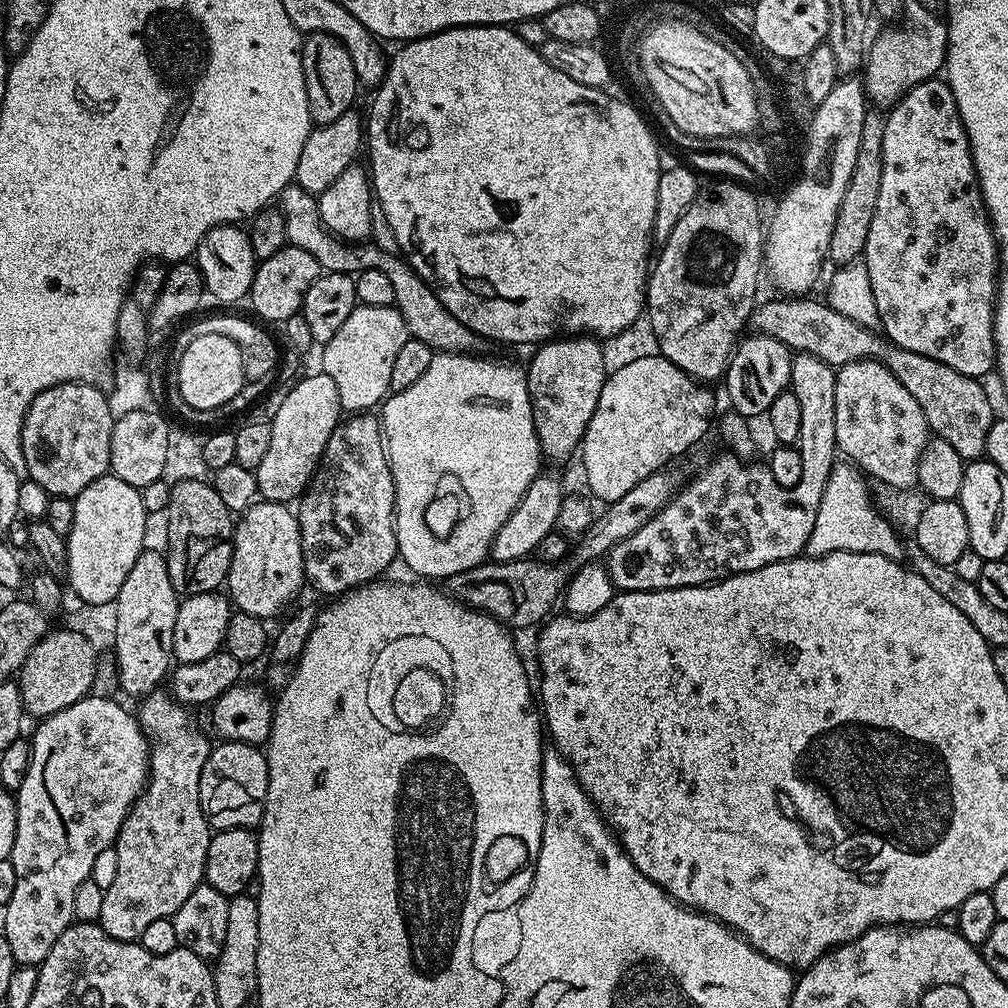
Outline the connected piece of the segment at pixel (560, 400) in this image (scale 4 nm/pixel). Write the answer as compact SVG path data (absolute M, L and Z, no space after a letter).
M568 334L539 345L533 352L536 353L533 354L532 361L526 364L526 375L540 451L547 459L549 456L552 460L564 460L572 451L575 453L581 447L584 432L590 425L590 418L593 417L599 395L602 394L606 373L603 368L601 341L587 334Z

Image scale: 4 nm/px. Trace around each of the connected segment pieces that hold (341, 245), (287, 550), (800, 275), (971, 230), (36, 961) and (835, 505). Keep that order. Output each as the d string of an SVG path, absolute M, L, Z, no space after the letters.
M295 182L287 184L280 191L278 211L284 217L288 244L293 248L301 248L314 254L314 258L320 263L324 272L355 274L364 271L365 268L382 270L382 274L386 274L386 278L390 278L390 283L394 286L394 298L396 299L394 306L402 314L411 339L426 342L426 346L430 346L433 353L436 354L453 352L462 356L480 354L485 351L483 349L486 347L484 337L462 326L462 322L458 322L458 318L454 318L454 314L450 314L450 310L446 310L442 302L438 302L431 286L399 255L383 252L381 248L375 246L349 246L345 241L336 239L331 232L327 232L323 222L320 221L318 200L313 193L302 190L302 186L298 186Z
M261 499L251 503L232 529L232 557L226 592L235 611L267 621L268 616L278 615L305 584L302 538L295 511L287 503L274 500Z
M860 78L837 79L834 90L811 109L812 121L804 136L804 157L800 160L801 180L794 181L777 202L764 237L763 271L780 291L777 293L785 297L803 297L816 284L820 263L825 263L828 254L838 206L842 206L846 186L850 186L850 174L854 174L854 162L858 162L862 122L869 110L870 101Z
M947 79L924 80L891 105L882 134L882 186L862 262L870 274L883 335L902 350L926 354L958 374L984 378L996 367L994 314L1000 250L976 181L972 151Z
M89 694L83 696L74 706L66 706L66 710L58 710L58 714L50 714L39 721L40 724L30 735L32 753L30 762L26 770L26 778L22 778L22 786L14 793L16 801L16 833L14 834L14 846L12 847L11 862L13 864L15 883L13 897L8 904L2 908L4 913L4 928L2 935L6 942L10 942L10 950L14 953L17 965L30 964L39 966L50 954L50 946L58 942L58 934L66 930L68 925L74 920L74 894L78 894L78 886L86 882L93 875L92 871L96 868L96 863L100 860L100 855L104 851L111 849L116 842L116 836L122 830L122 822L128 817L128 812L136 804L136 799L144 792L144 785L148 782L148 754L150 745L148 737L140 729L140 721L135 715L132 716L116 700L107 700L104 696Z
M838 462L832 467L822 506L818 506L818 518L814 518L814 534L810 534L806 552L809 556L825 556L831 552L861 552L882 554L882 558L903 561L906 556L905 541L896 537L891 526L874 503L869 481L860 469L848 462Z

